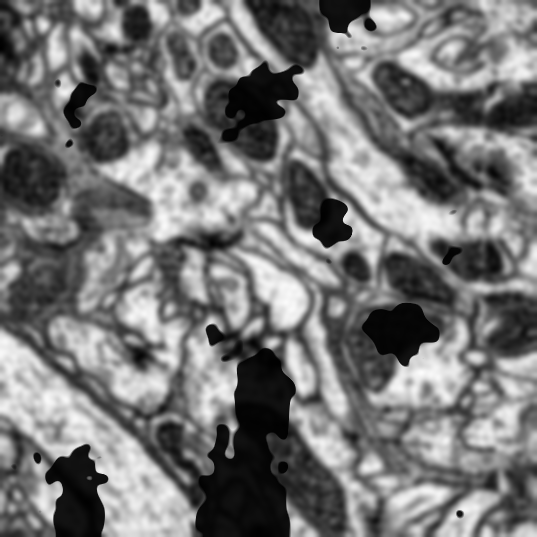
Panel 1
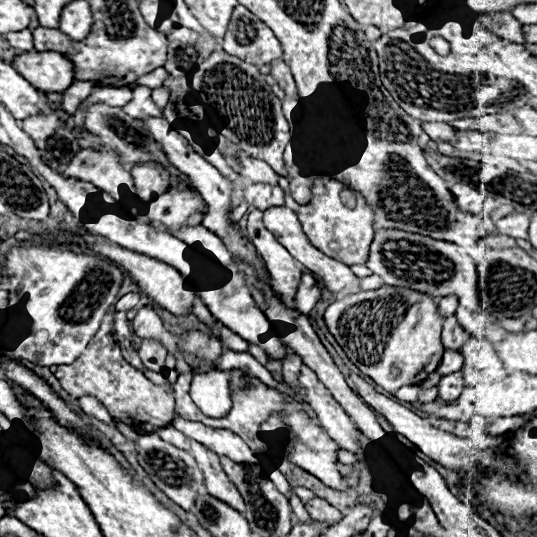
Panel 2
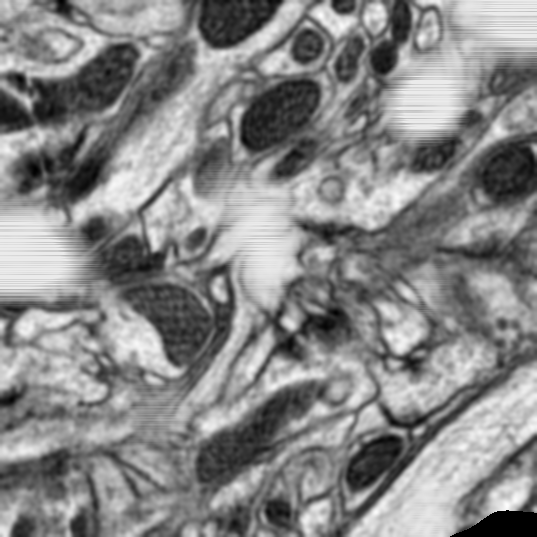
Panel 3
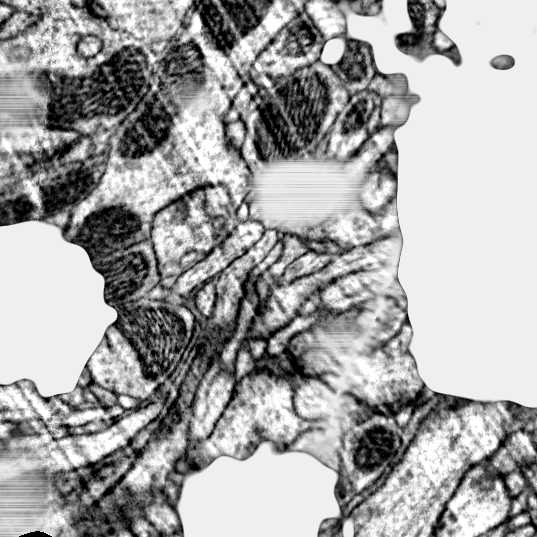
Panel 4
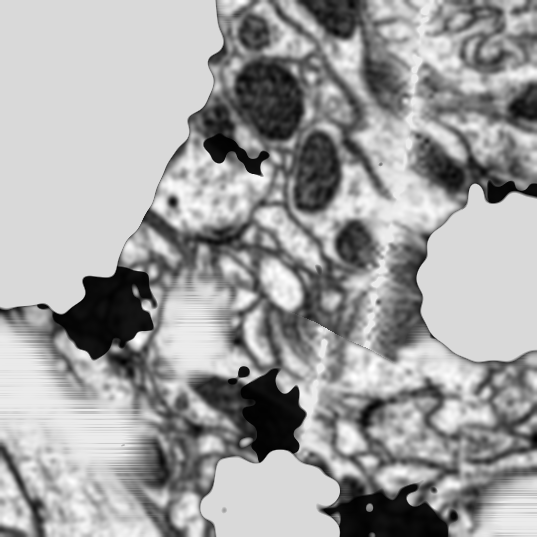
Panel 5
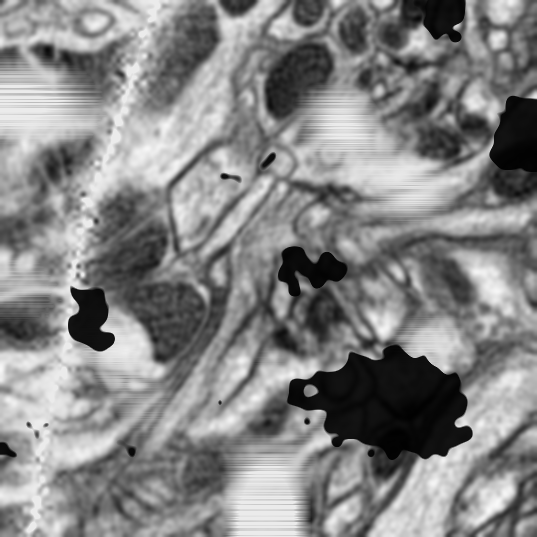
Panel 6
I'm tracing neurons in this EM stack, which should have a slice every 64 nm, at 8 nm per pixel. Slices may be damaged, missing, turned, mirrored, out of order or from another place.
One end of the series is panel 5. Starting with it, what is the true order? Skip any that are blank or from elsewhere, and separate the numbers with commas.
5, 1, 3, 6, 4, 2

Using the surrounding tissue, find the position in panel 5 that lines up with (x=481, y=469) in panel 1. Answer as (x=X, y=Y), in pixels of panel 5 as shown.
(x=444, y=456)

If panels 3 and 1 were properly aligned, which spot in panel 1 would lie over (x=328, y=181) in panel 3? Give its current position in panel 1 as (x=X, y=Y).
(x=202, y=184)

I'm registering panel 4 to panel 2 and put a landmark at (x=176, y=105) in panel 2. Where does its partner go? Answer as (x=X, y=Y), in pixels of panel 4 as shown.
(x=361, y=119)

